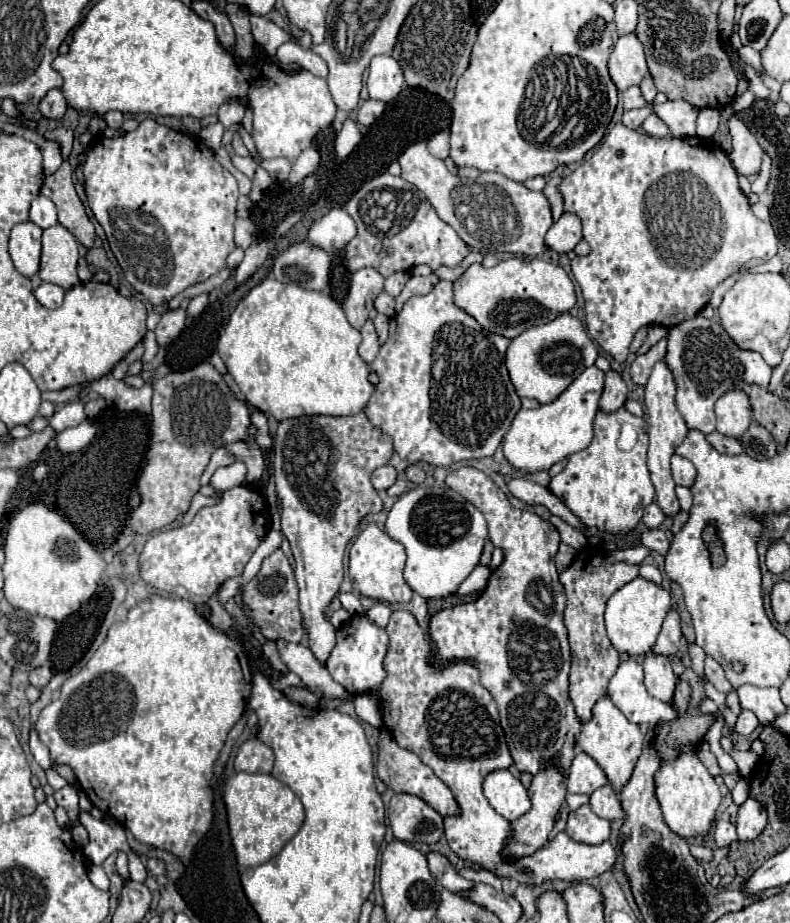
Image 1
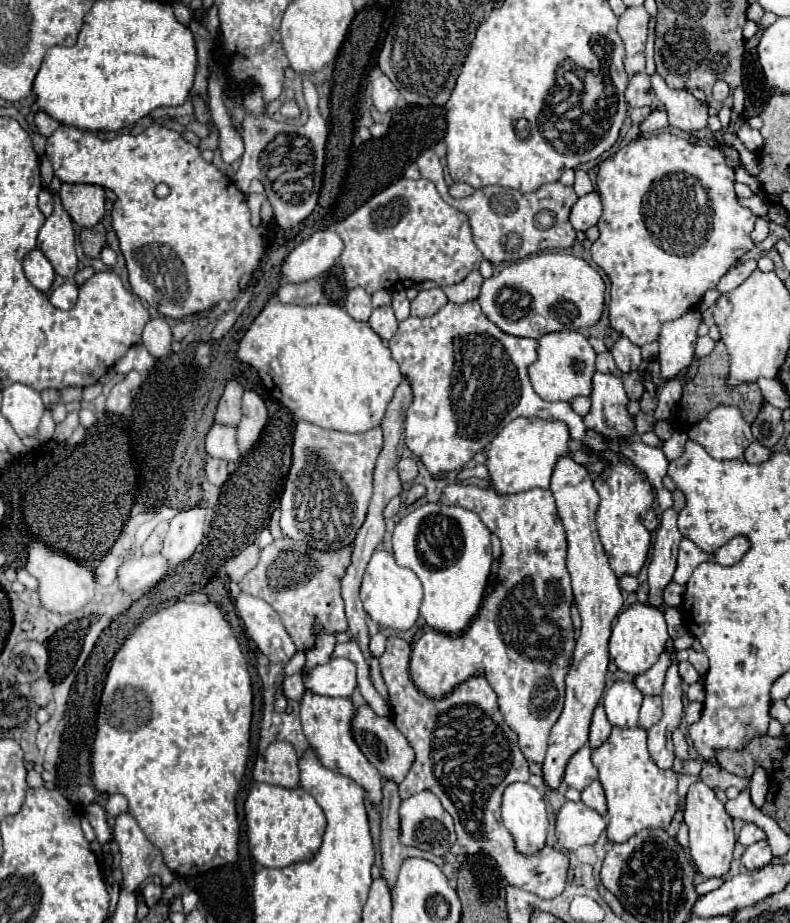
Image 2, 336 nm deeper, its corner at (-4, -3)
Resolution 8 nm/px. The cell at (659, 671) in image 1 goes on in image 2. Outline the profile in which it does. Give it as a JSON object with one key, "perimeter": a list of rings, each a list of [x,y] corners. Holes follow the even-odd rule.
{"perimeter":[[[644,696],[644,704],[640,710],[640,726],[650,728],[662,716],[662,696]]]}

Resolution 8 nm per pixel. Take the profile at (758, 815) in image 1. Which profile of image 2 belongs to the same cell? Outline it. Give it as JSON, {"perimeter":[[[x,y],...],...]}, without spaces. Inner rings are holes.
{"perimeter":[[[758,840],[754,842],[752,846],[748,846],[742,854],[742,864],[748,868],[748,870],[758,870],[766,864],[772,862],[772,852],[770,852],[770,844],[768,840]]]}

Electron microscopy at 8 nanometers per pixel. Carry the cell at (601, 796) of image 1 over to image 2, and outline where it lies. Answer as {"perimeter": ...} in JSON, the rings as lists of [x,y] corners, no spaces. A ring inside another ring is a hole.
{"perimeter":[[[594,780],[590,786],[586,786],[582,790],[582,802],[590,808],[594,808],[598,814],[606,814],[606,796],[604,796],[604,788],[598,780]]]}

